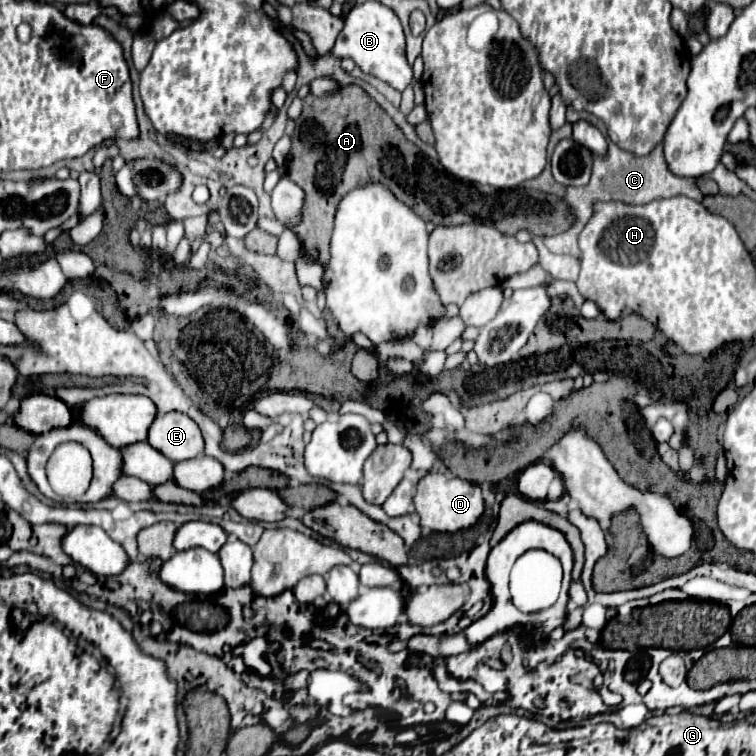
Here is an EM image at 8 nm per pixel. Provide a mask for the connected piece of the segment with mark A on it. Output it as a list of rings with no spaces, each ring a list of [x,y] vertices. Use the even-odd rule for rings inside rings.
[[[357,85],[355,93],[351,87],[339,87],[337,93],[327,97],[315,97],[309,93],[303,103],[303,111],[295,119],[287,167],[291,181],[301,185],[307,193],[303,205],[303,223],[295,227],[295,233],[301,243],[317,245],[317,261],[321,265],[325,265],[329,259],[333,215],[339,199],[355,185],[369,179],[385,183],[399,201],[403,201],[423,219],[437,213],[437,225],[483,223],[507,235],[515,235],[519,229],[527,229],[535,235],[557,235],[573,225],[569,207],[555,195],[515,187],[497,189],[495,201],[493,187],[465,183],[457,177],[451,179],[441,163],[429,159],[415,143],[407,141],[393,119]]]

